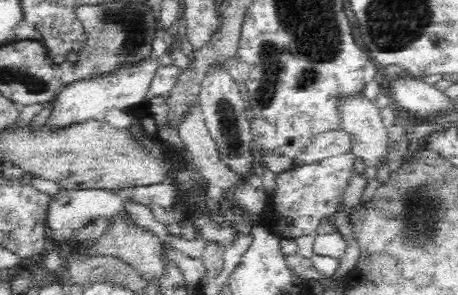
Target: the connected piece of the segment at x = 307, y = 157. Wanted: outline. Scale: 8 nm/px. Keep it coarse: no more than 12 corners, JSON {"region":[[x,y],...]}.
{"region":[[342,130],[322,132],[293,159],[294,166],[316,164],[351,152]]}

